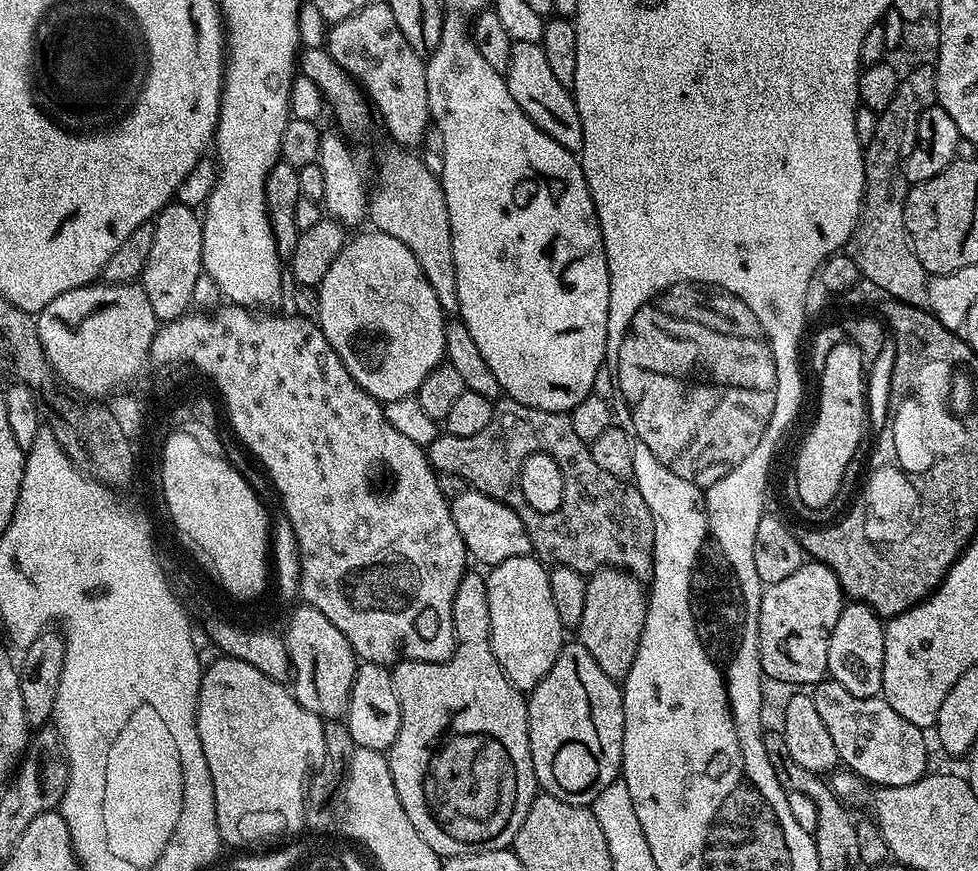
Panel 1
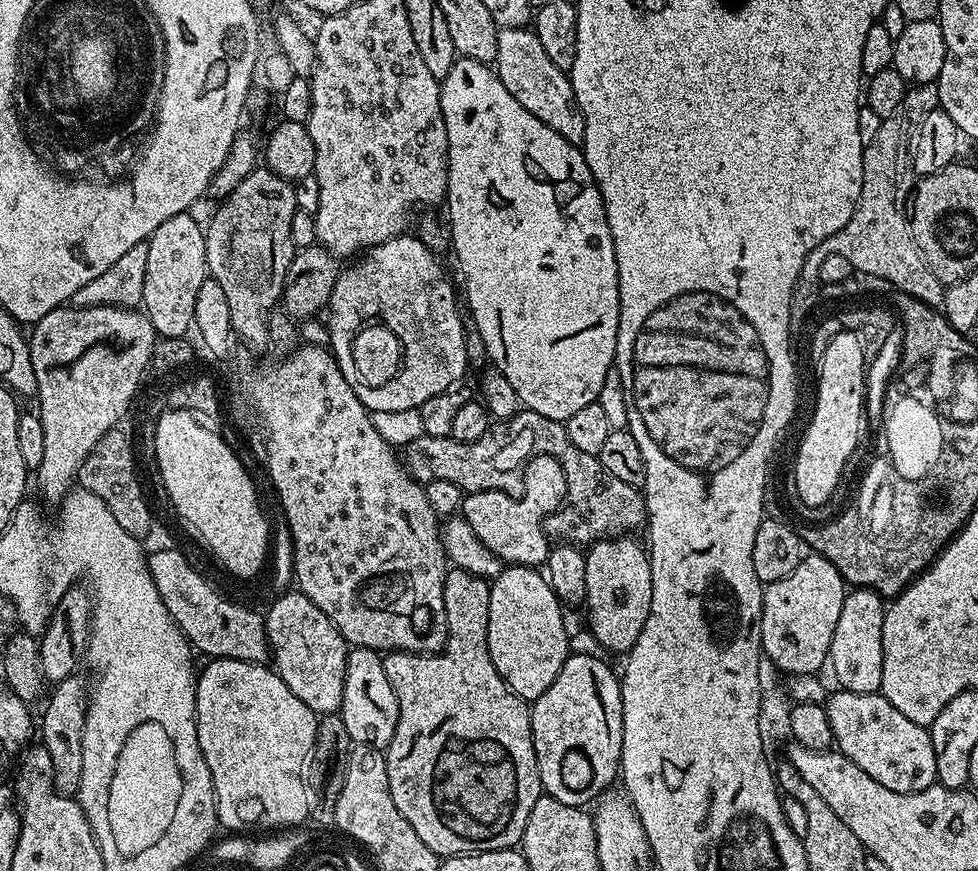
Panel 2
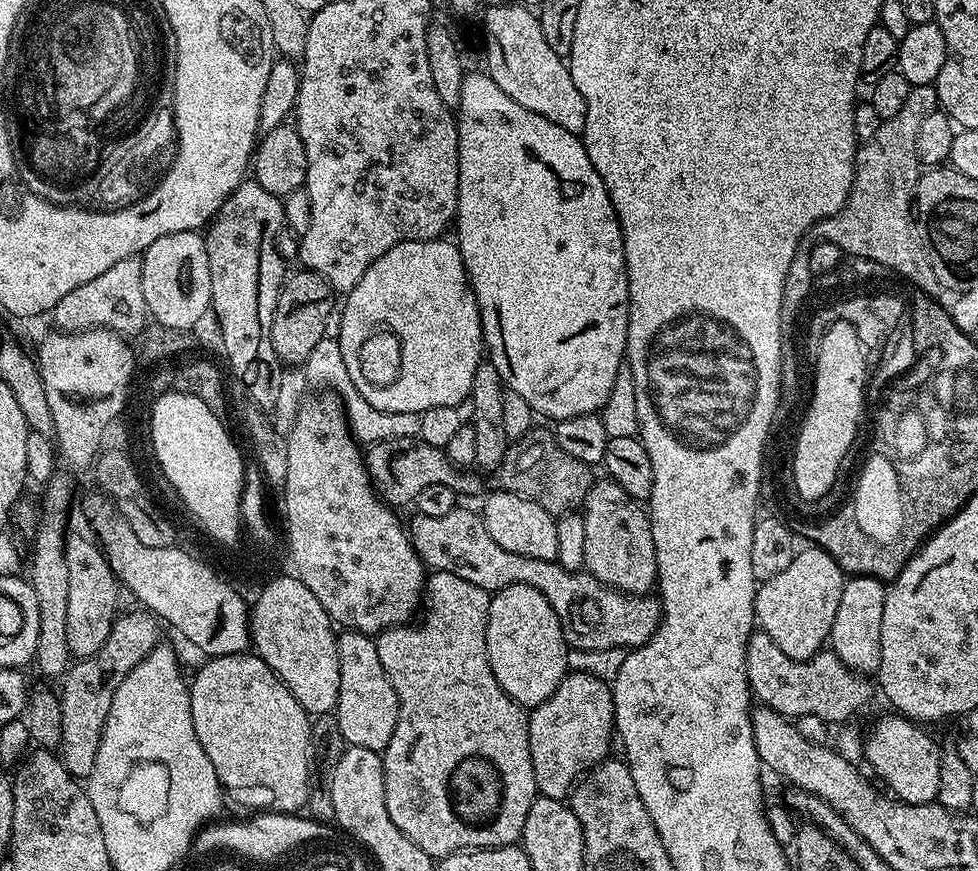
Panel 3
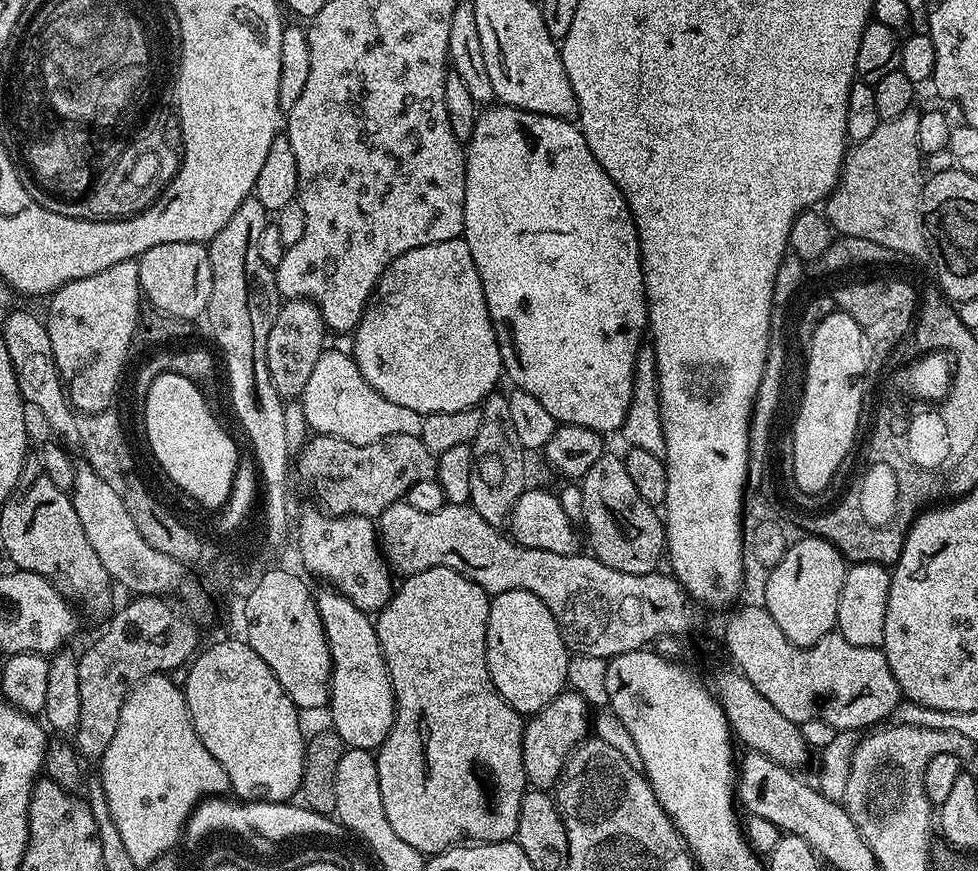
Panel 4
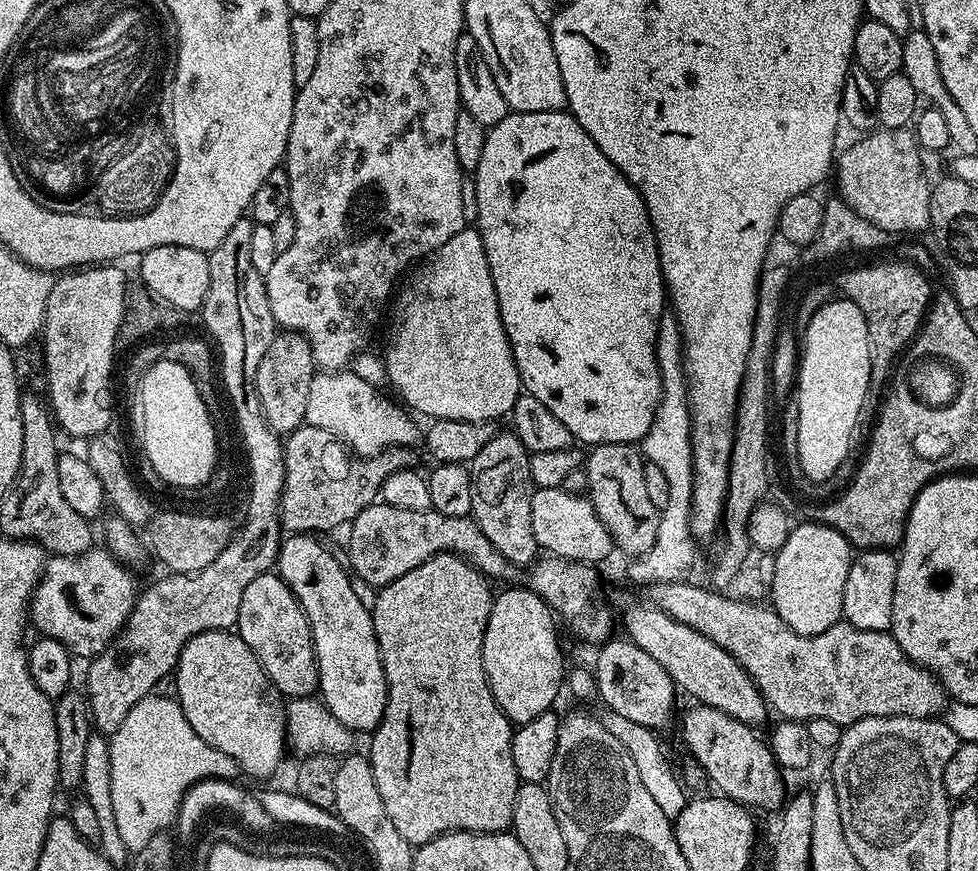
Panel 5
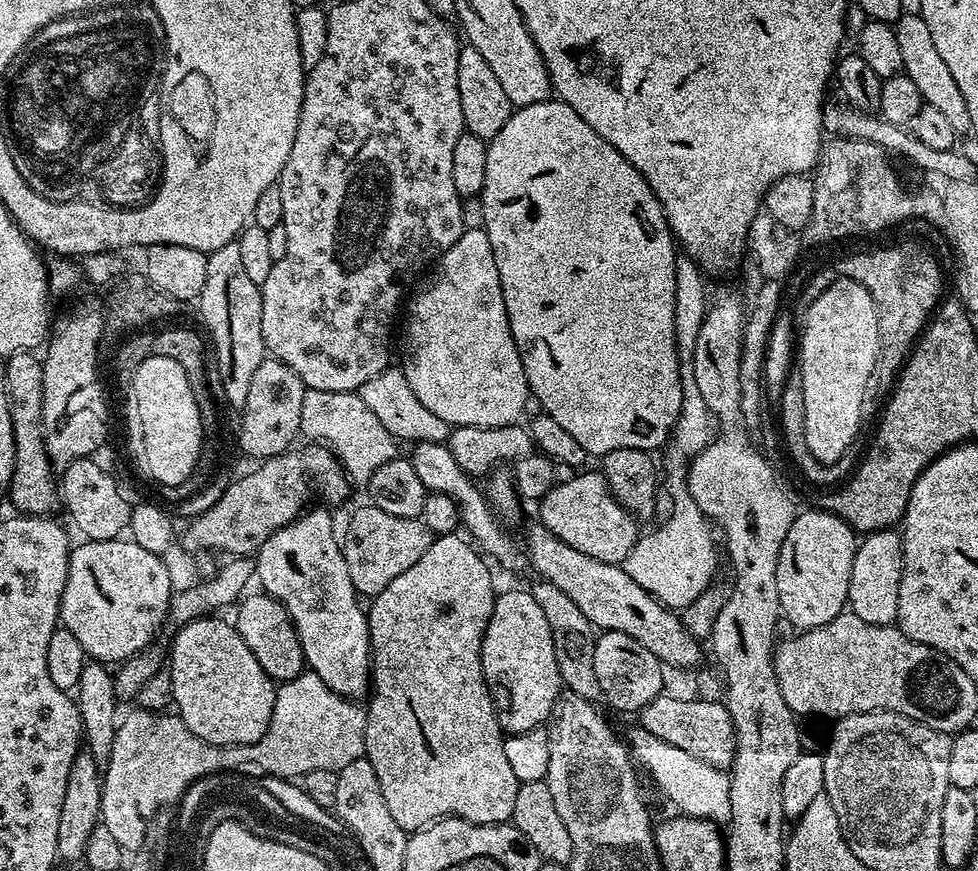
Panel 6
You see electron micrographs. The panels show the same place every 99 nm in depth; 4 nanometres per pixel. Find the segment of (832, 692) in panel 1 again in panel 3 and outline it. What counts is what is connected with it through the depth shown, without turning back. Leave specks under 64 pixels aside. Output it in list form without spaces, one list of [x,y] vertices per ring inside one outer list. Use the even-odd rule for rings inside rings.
[[[899,714],[884,716],[872,728],[872,733],[866,736],[862,744],[862,756],[868,764],[884,779],[888,786],[887,791],[897,800],[902,800],[906,804],[931,804],[936,800],[938,794],[938,778],[941,777],[940,753],[941,745],[936,745],[927,736],[925,729],[921,725],[909,720]]]

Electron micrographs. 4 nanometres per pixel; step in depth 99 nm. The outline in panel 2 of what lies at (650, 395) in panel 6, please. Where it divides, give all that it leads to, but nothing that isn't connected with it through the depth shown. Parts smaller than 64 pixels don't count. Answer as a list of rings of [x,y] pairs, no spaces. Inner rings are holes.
[[[457,58],[450,74],[446,74],[446,78],[440,81],[440,105],[448,139],[446,224],[450,229],[451,251],[456,251],[456,264],[464,275],[462,296],[463,299],[464,296],[468,299],[468,308],[472,311],[471,323],[476,325],[478,334],[485,342],[491,367],[506,374],[506,382],[514,386],[514,394],[518,394],[521,405],[527,411],[563,422],[570,418],[570,414],[599,401],[602,382],[606,382],[606,374],[613,371],[616,362],[620,317],[618,262],[614,258],[614,238],[610,238],[610,222],[606,222],[602,194],[598,190],[594,174],[590,174],[590,166],[586,166],[583,151],[577,145],[566,142],[562,134],[550,130],[546,122],[529,114],[526,106],[522,106],[522,102],[518,102],[518,98],[514,98],[514,94],[510,94],[506,86],[500,84],[500,77],[489,65]]]

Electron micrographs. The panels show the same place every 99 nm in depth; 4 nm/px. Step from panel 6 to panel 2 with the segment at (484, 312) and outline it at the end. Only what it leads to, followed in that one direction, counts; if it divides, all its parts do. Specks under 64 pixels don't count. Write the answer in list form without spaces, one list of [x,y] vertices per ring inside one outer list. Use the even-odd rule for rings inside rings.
[[[419,235],[395,236],[378,246],[367,249],[340,277],[328,300],[326,323],[330,351],[335,356],[346,382],[358,394],[368,411],[393,412],[394,410],[420,409],[434,394],[457,387],[469,371],[466,356],[464,319],[456,305],[458,288],[448,281],[437,253],[427,248]]]

